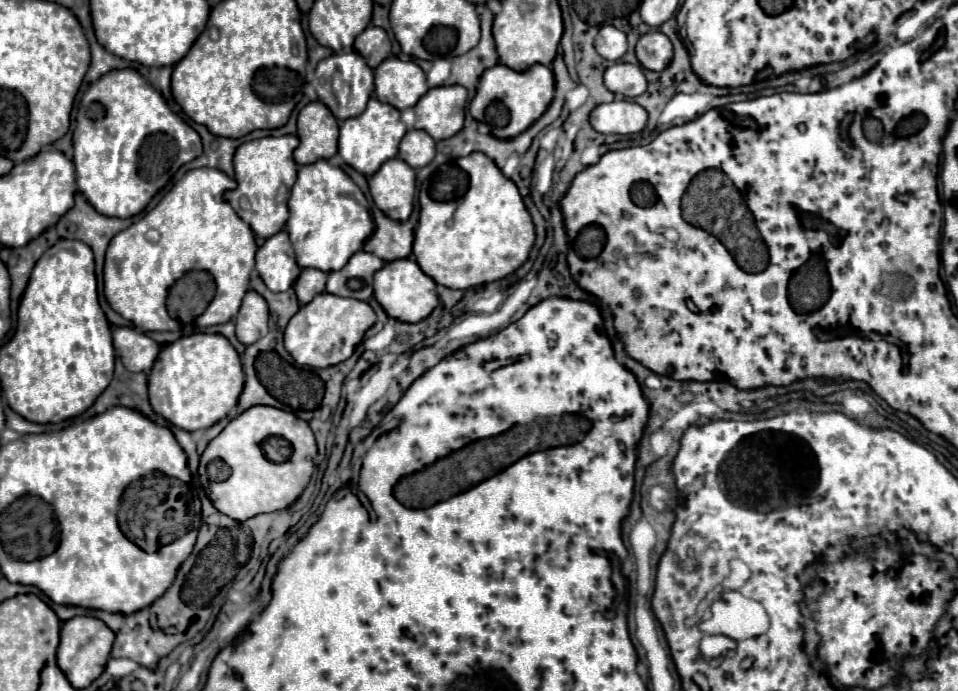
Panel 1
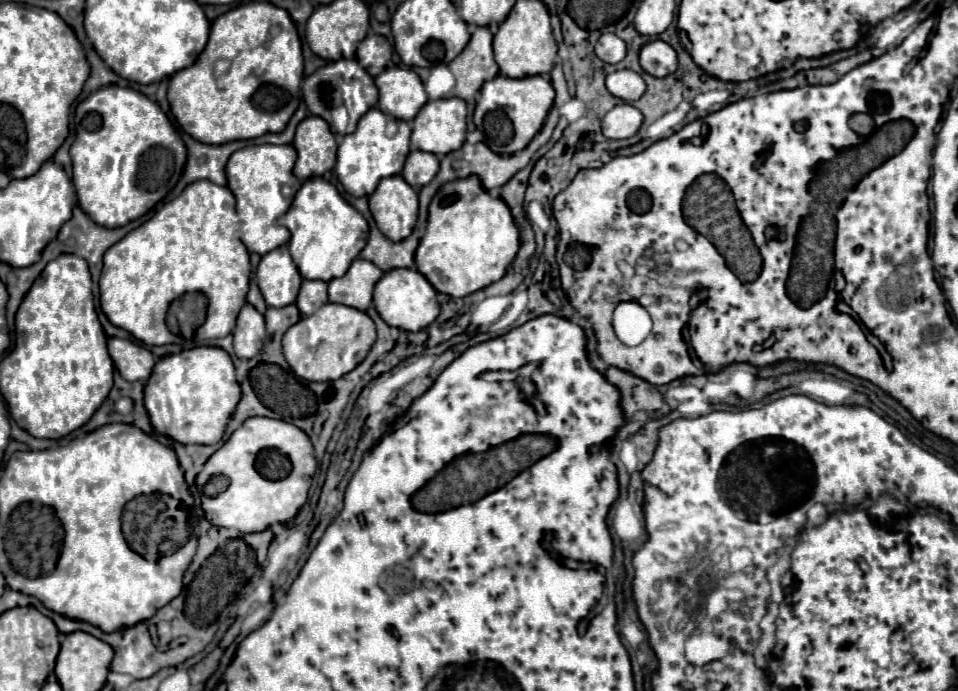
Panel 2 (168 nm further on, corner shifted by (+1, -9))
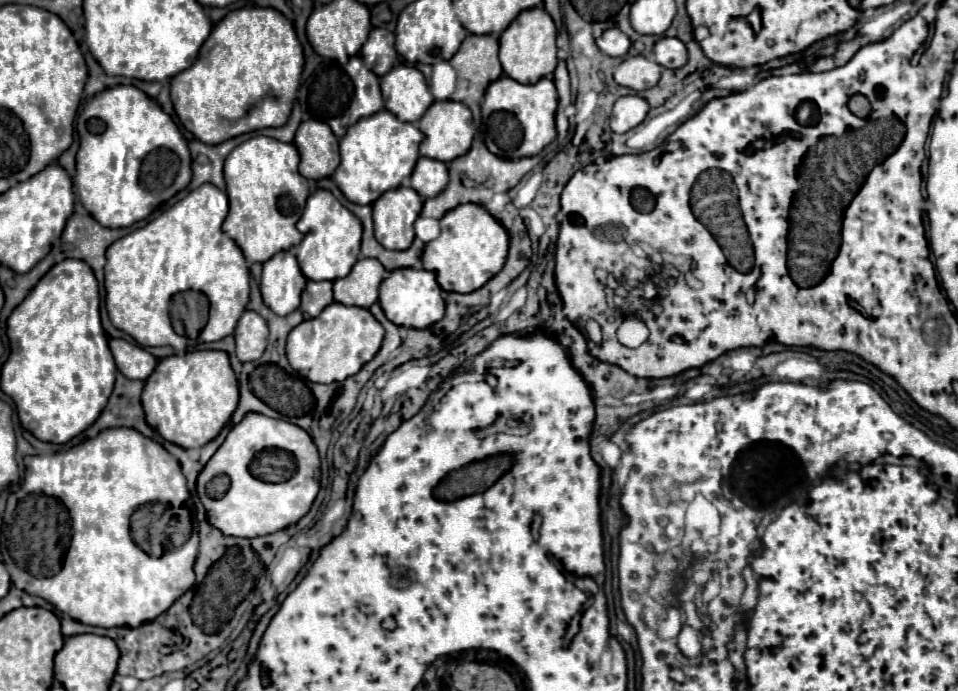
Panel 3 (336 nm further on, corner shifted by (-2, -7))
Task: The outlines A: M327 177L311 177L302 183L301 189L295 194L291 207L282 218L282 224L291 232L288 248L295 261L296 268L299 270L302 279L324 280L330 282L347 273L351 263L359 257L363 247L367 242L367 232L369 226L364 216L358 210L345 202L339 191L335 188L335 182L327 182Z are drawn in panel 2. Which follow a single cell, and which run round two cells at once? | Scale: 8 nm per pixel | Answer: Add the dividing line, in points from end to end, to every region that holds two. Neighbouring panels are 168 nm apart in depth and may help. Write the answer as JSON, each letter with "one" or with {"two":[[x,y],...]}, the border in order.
{"A":"one"}

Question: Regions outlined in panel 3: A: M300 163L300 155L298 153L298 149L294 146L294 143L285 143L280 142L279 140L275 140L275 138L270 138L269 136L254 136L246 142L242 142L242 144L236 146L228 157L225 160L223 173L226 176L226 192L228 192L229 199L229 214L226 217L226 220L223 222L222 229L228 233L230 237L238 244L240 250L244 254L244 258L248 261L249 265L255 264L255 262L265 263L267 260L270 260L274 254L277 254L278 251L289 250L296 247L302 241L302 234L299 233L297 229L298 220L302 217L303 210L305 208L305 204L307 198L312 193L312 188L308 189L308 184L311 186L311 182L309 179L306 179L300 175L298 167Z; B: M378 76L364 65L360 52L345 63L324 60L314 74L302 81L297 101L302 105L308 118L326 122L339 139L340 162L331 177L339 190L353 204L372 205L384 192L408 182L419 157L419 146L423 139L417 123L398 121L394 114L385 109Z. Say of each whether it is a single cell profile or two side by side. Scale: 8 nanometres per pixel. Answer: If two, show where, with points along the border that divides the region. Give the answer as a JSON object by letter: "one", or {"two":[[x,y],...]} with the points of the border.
{"A":"one","B":{"two":[[384,109],[379,109],[374,113],[360,117],[346,129],[340,139]]}}

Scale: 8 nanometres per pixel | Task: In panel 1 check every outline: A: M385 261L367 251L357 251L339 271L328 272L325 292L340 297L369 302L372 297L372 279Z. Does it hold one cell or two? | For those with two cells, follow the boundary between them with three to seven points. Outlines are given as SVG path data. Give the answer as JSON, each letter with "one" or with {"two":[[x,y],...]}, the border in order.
{"A":"one"}

